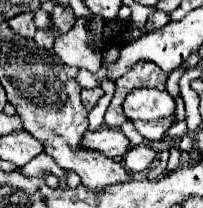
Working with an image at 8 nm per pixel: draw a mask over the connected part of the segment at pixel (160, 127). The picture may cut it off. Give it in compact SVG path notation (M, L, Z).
M169 116L169 118L163 118L161 122L159 120L151 120L151 122L141 122L137 120L135 122L135 128L137 132L145 138L145 140L161 140L167 132L167 128L175 122L175 116Z

